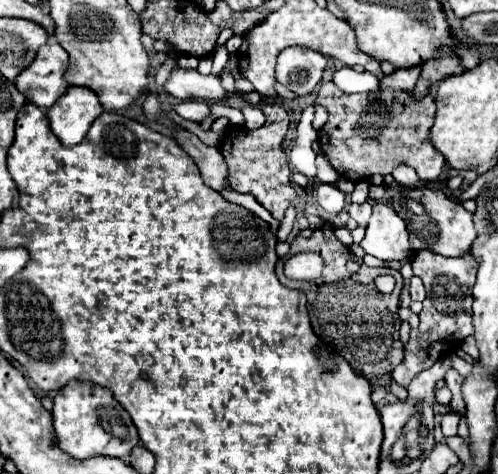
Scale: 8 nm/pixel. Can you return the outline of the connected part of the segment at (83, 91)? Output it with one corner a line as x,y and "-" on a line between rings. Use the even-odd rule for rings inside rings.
70,86
68,94
52,106
52,110
46,110
46,116
50,120
52,132
58,136
62,146
74,146
84,140
84,134
88,132
88,126
104,112
100,106
94,90
88,90
84,86

